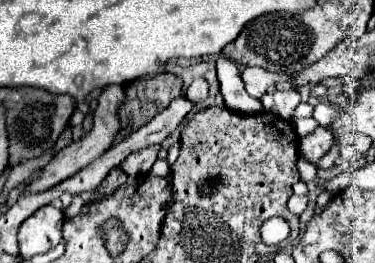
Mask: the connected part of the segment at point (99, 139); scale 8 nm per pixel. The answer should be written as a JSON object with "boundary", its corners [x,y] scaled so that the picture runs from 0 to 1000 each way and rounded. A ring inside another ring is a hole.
{"boundary":[[[296,323],[296,331],[275,338],[275,354],[264,361],[259,384],[264,384],[264,399],[259,399],[259,414],[253,414],[248,490],[243,490],[221,529],[211,529],[211,536],[179,551],[173,567],[163,567],[163,574],[115,635],[109,673],[77,688],[77,703],[72,703],[67,726],[56,734],[61,749],[67,749],[72,734],[115,734],[115,719],[136,719],[136,703],[152,703],[157,688],[173,688],[179,673],[195,673],[205,650],[216,650],[221,635],[232,635],[243,612],[253,612],[259,597],[269,597],[275,574],[291,567],[291,551],[301,544],[301,529],[307,529],[307,513],[312,513],[312,498],[317,498],[312,407],[317,407],[317,392],[328,384],[328,338],[323,338],[323,323]]]}

